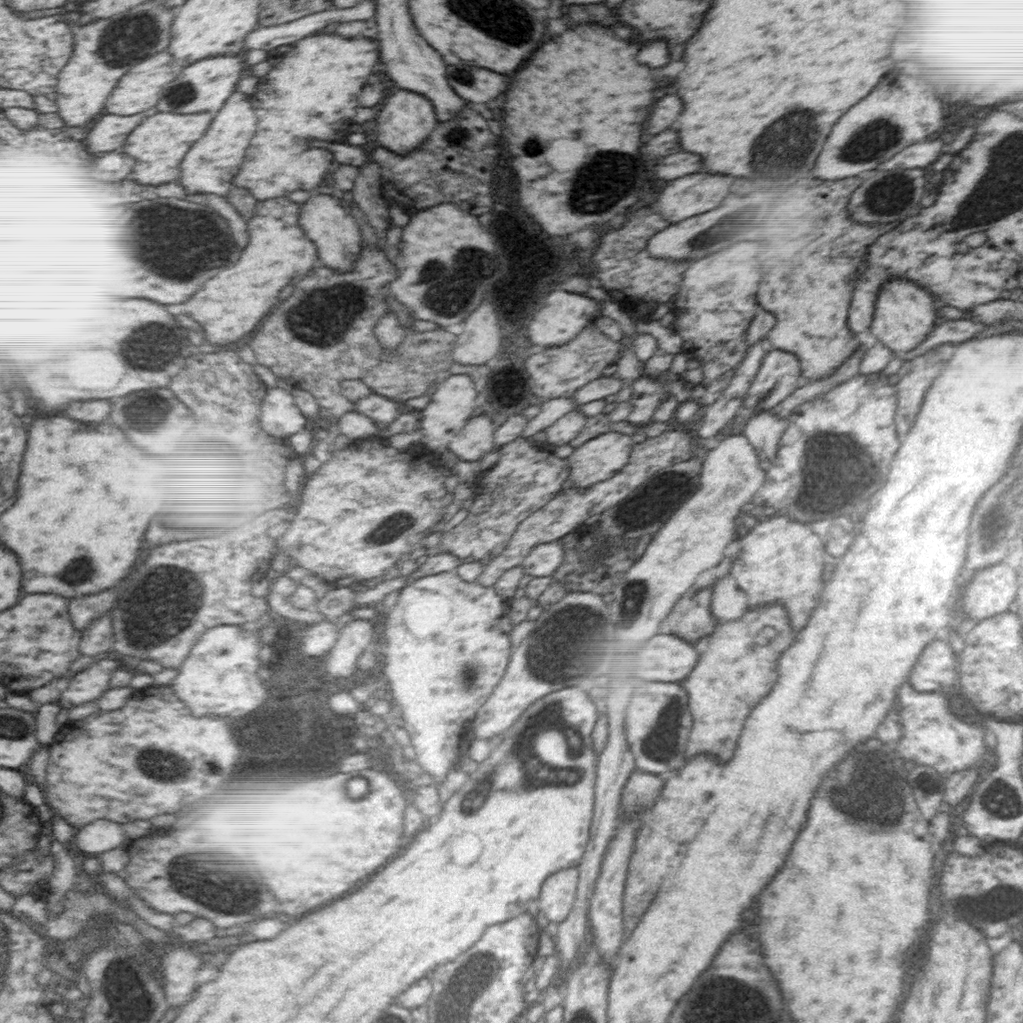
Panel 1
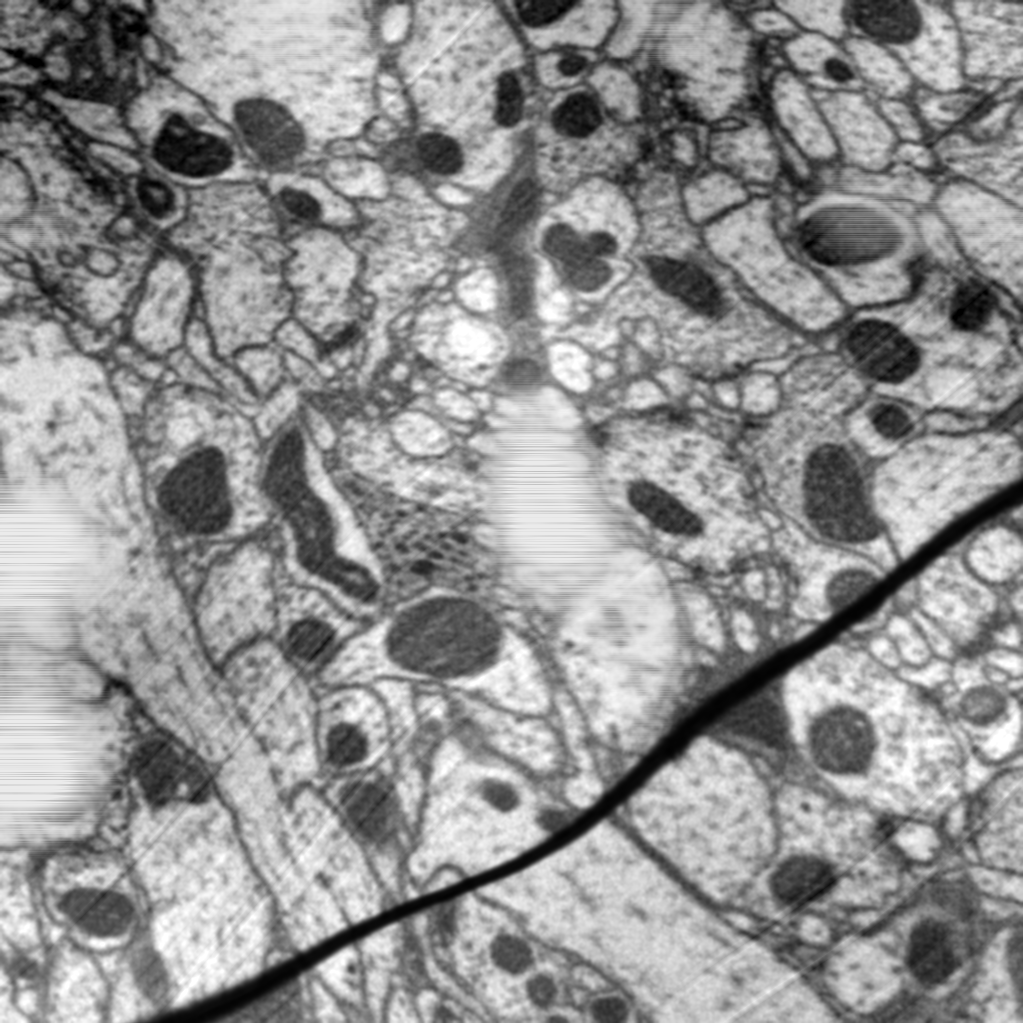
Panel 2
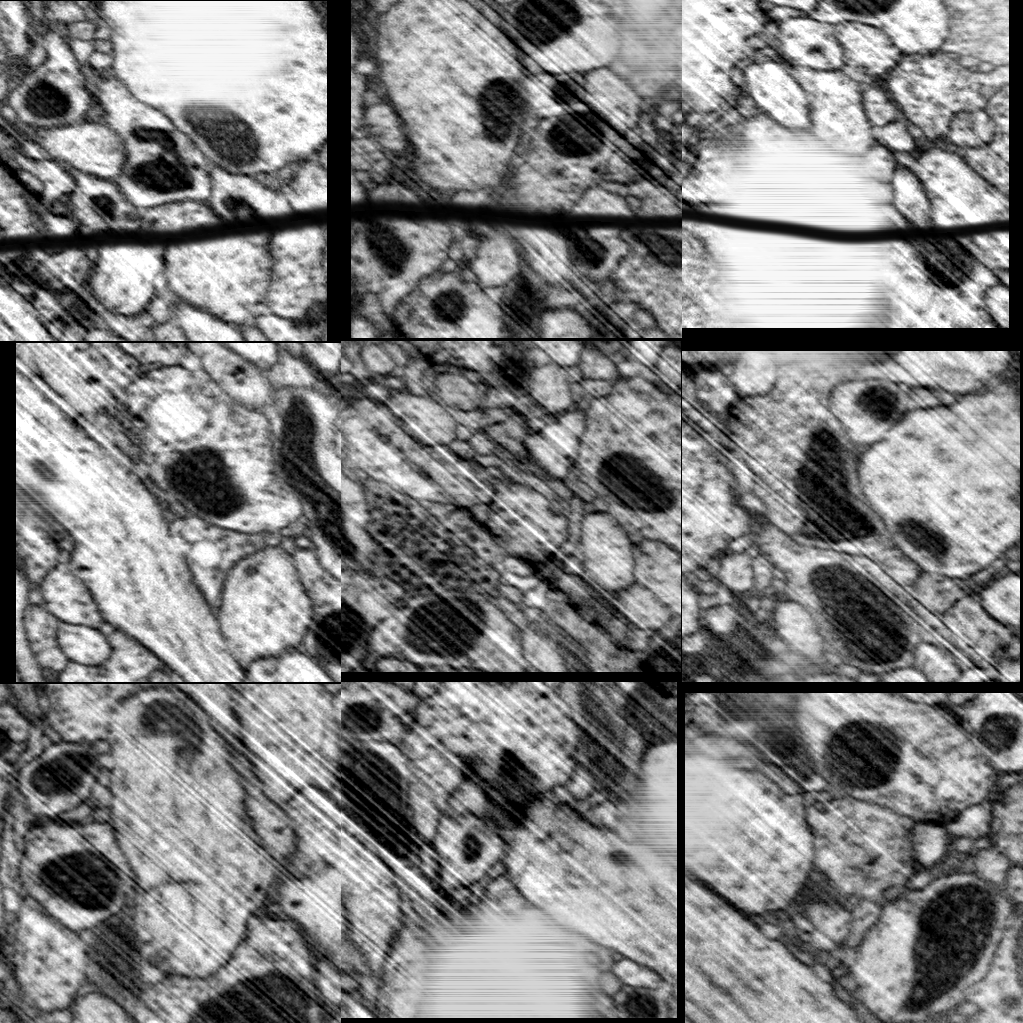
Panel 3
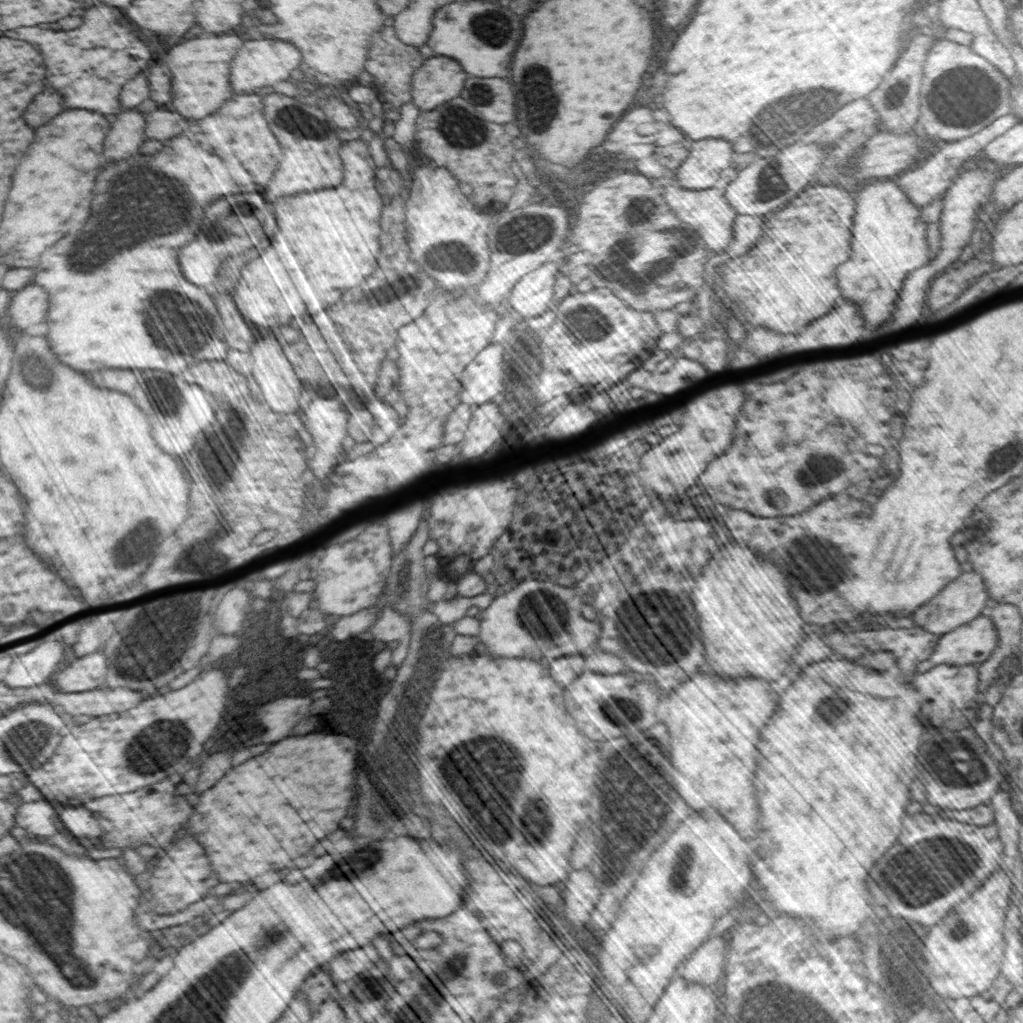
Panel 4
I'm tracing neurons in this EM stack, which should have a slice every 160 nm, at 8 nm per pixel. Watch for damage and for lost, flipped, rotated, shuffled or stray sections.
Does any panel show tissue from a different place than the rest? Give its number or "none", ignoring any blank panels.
none

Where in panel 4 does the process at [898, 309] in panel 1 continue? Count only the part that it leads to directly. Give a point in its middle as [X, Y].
[889, 239]

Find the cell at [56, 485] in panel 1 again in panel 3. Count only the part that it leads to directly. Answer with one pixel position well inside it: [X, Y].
[946, 481]

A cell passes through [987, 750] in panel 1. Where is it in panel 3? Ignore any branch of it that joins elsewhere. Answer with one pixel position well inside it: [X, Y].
[82, 702]

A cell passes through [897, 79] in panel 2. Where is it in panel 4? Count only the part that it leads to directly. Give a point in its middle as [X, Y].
[168, 14]

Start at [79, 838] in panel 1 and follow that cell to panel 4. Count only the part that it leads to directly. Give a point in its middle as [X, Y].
[80, 823]

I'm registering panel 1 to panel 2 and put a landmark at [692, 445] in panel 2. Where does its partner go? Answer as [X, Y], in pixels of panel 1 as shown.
[348, 460]

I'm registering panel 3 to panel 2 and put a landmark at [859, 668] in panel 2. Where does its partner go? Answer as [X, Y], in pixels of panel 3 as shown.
[881, 701]

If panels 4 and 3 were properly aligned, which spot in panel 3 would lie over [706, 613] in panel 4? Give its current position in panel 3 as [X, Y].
[307, 626]

